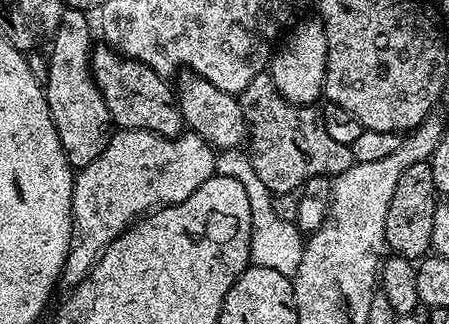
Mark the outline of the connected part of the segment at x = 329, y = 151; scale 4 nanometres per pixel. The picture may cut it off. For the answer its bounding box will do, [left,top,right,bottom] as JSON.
[237,72,353,195]

